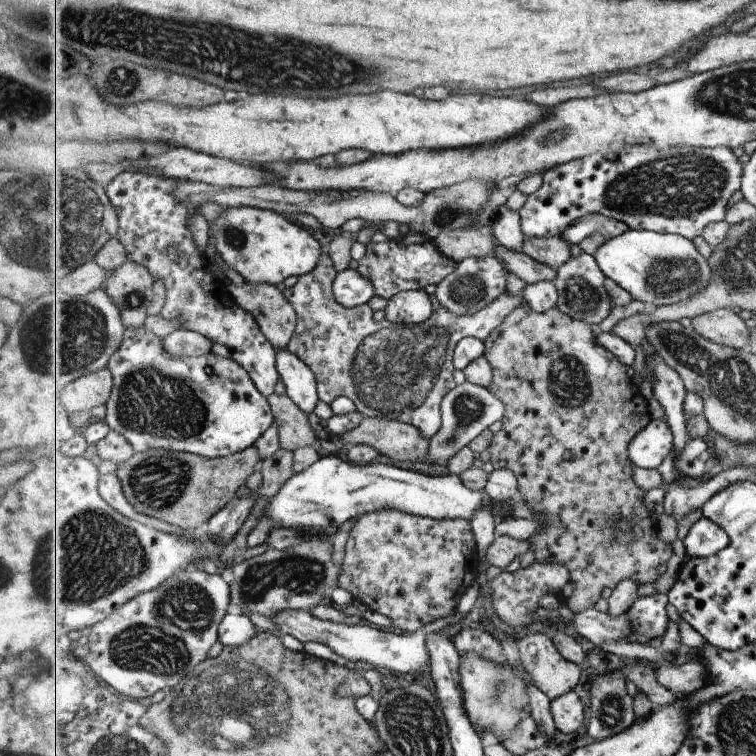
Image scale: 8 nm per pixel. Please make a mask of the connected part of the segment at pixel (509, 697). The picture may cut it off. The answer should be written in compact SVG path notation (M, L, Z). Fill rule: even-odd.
M470 653L466 657L461 655L461 660L464 706L471 722L477 732L491 733L502 742L503 737L512 733L525 717L529 717L528 682L519 678L511 666L495 665L476 653Z

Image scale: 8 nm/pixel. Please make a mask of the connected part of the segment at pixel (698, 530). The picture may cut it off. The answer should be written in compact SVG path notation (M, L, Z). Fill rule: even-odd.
M703 516L689 530L683 540L685 557L708 557L730 543L730 536L716 523Z

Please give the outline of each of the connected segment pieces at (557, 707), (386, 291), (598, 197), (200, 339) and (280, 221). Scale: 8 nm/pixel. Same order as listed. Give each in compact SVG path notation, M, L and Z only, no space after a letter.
M572 690L552 700L554 721L563 739L571 739L575 734L574 732L577 732L583 726L583 722L585 722L583 710L585 708L583 708L581 698Z
M406 232L382 243L368 243L367 254L358 264L358 271L373 284L377 296L391 300L401 291L423 289L429 284L438 285L457 270L459 263L445 256L430 236Z
M629 145L619 153L597 153L549 169L542 175L544 183L541 188L528 196L520 210L525 236L559 237L578 218L599 213L626 222L631 229L677 233L693 240L702 236L712 223L726 220L729 200L742 188L744 164L739 164L739 158L729 147L658 149L649 145Z
M183 327L173 331L163 340L168 353L177 357L198 357L210 353L214 346L212 340L204 334Z
M252 206L227 207L210 226L224 268L237 271L247 283L281 284L291 276L309 274L322 257L321 244L303 225L281 213Z

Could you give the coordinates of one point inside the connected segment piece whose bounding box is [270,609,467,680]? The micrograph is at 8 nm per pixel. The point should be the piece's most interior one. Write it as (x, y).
(404, 653)

